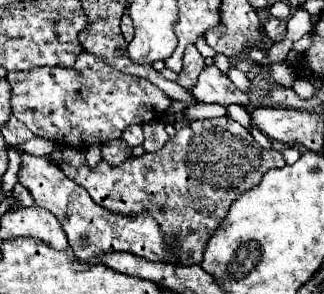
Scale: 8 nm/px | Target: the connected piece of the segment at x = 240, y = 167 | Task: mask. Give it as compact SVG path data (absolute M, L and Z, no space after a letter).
M224 116L224 118L212 118L212 120L180 120L176 122L176 134L164 144L162 150L154 154L128 158L120 166L110 166L104 160L100 160L94 170L88 164L82 164L80 168L74 168L62 160L56 160L56 164L62 168L62 172L68 178L72 178L76 184L86 188L92 200L100 204L102 208L108 208L116 214L138 214L138 212L152 214L156 222L162 226L162 232L166 236L178 234L180 254L184 254L186 260L190 260L180 264L200 264L206 244L214 236L222 220L226 218L230 204L238 196L242 196L244 192L260 184L262 176L268 170L280 168L286 162L278 150L262 148L244 126L240 126L230 116Z

